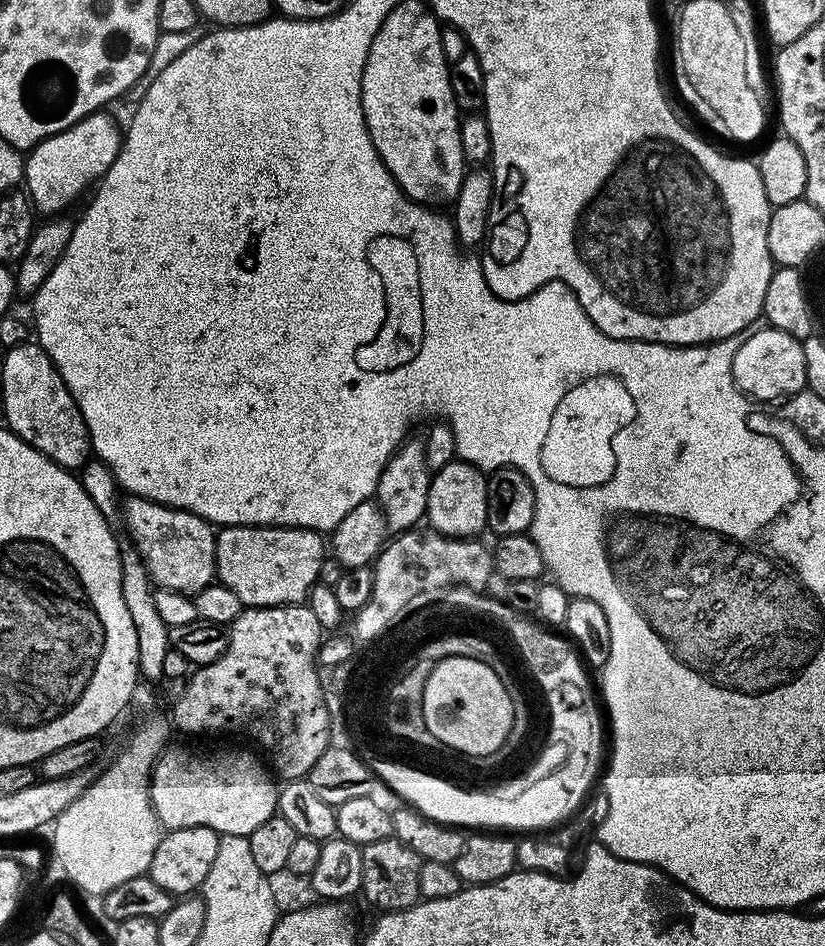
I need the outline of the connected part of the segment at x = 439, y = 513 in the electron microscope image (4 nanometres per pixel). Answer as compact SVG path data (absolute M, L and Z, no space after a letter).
M462 459L451 460L442 470L433 475L430 482L428 495L427 523L432 523L432 528L444 538L472 538L480 531L488 528L488 476L481 472L475 464L467 464Z

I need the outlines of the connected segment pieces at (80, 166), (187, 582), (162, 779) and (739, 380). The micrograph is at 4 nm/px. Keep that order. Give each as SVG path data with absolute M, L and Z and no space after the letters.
M101 110L99 112L93 112L90 116L83 116L81 120L76 123L74 126L70 126L66 130L62 130L58 134L54 134L50 138L46 138L41 144L37 144L35 148L31 149L27 153L26 159L24 161L24 175L22 179L23 187L26 189L26 195L35 211L37 213L40 212L48 212L44 214L56 214L59 208L64 208L67 204L72 204L76 199L79 198L80 195L83 194L84 191L91 189L93 185L101 180L102 177L106 174L106 170L110 170L110 166L114 162L114 158L118 158L118 154L120 153L120 146L122 143L122 128L115 124L114 121L111 120L110 117L107 116L107 111Z
M129 495L122 504L122 524L128 527L131 543L140 551L153 585L195 594L217 579L217 529L198 514L190 514L181 508L167 508L145 496Z
M169 747L153 766L152 780L149 782L150 802L161 829L206 826L221 836L248 837L258 830L258 826L262 826L262 822L278 812L277 781L265 761L261 757L260 760L252 752L212 752L209 756L200 757L184 748Z
M764 326L764 329L755 332L749 333L750 336L746 336L736 348L734 362L731 363L732 380L743 395L764 400L772 392L775 376L782 381L778 386L779 396L782 400L791 399L807 387L803 343L785 331L771 326Z

